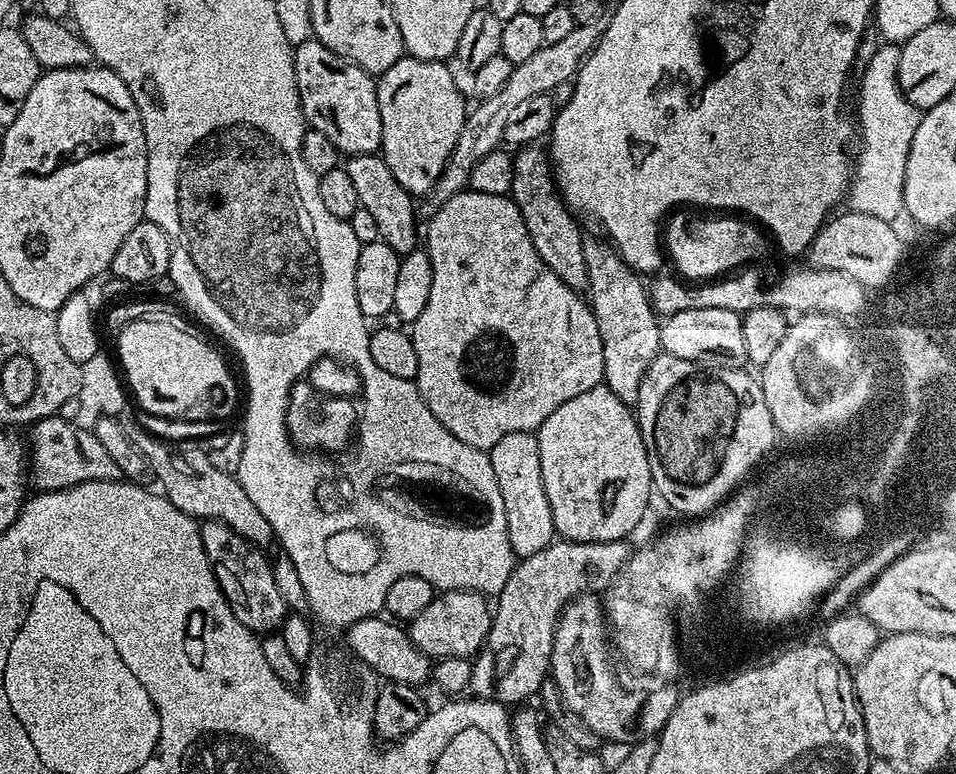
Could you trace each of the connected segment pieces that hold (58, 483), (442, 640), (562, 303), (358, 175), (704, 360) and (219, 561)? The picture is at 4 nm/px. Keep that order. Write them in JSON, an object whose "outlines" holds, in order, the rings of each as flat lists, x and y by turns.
{"outlines":[[[57,414,47,416,36,421,31,425,29,436,26,436,26,444,30,449,30,455,26,460,26,476,30,481,31,487,36,492,57,492,63,488,72,488,76,484,82,482,102,482,103,480,119,480,121,479,118,465,110,458,110,454,102,446,102,442,98,442,95,431,79,428,76,424,71,424,68,420,63,420,63,415]],[[456,586,449,592,437,591,433,595,430,606,422,610,412,620,407,621,406,631,409,639,418,650,422,650,430,658,446,656,475,657,484,646,484,640,492,625,493,609,486,601,485,593,471,592,463,586]],[[465,190,454,194,445,204,435,209,432,221,428,224,428,245,426,251,430,258,434,282,430,282,430,299,426,302,426,310,411,321,410,335,414,342,414,350,418,353,418,374,414,381,416,389,422,394,426,406,430,406,430,414,438,418,442,426,465,449,481,448,490,450,506,434,515,432,535,433,536,429,562,406,562,402,570,402,570,398,578,398,578,394,586,394,595,384,604,379,604,363,602,362,602,334,598,334,598,322,592,313,591,303,581,293,575,292,534,250,534,242,528,233,526,222,520,213,520,206,511,195,482,194]],[[360,152,357,156,347,157,346,167,350,182,360,199,360,207,370,210,384,244,401,254,417,251,416,208,412,205,415,204,414,197,398,183,398,178,394,178,394,173,390,171,390,166,386,166,383,155]],[[682,310,660,325,660,346,667,355,686,358,710,368,744,368,748,364,742,316,730,310]],[[206,520,199,525,198,531,202,546,206,550,206,558,210,562,212,573,216,575,220,593,224,596,232,616,238,618,238,622,246,626,249,632,275,633,290,611,279,594,277,583,274,582,269,557,264,557,260,553,263,551,246,538,242,538,242,534,234,534,234,530,226,526,226,522]]]}

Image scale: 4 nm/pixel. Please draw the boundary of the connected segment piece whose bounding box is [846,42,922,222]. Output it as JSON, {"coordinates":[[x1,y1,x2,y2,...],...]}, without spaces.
{"coordinates":[[887,42,868,60,868,69,860,80,860,157,855,157,852,183,846,197,851,211,874,214,874,218,895,221,896,215,904,212,904,183,906,182,906,158,910,158,910,142,914,142,914,132,918,130,922,112,904,96,899,86,900,48]]}

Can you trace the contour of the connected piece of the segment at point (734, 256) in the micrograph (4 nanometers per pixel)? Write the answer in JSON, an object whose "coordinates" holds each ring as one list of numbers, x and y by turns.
{"coordinates":[[667,214,662,224,666,256,672,259,671,271,685,286,692,289,715,287,720,282,726,282,737,270,745,266,756,266,752,264,763,258,768,240,770,244,773,239,770,228,748,228,732,220,700,222,690,218,690,214]]}

